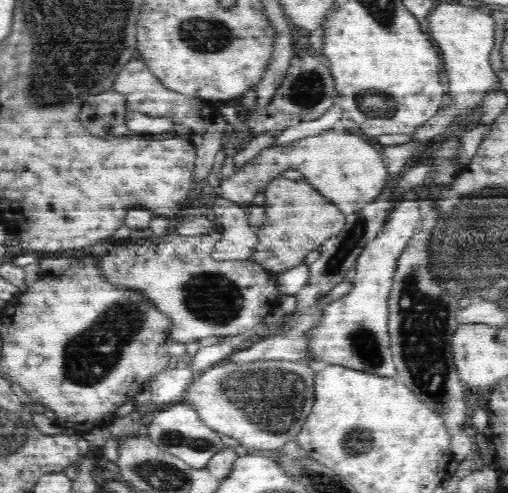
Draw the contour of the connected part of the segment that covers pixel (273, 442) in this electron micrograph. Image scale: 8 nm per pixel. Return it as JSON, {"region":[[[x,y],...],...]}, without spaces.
{"region":[[[227,358],[225,362],[218,363],[207,371],[197,374],[193,384],[189,386],[185,400],[193,405],[201,421],[213,432],[219,432],[226,440],[233,440],[243,444],[247,450],[281,450],[287,442],[294,444],[297,434],[301,432],[305,420],[308,419],[314,406],[314,377],[316,368],[304,362],[290,362],[288,360],[259,360],[251,363],[237,364]]]}

